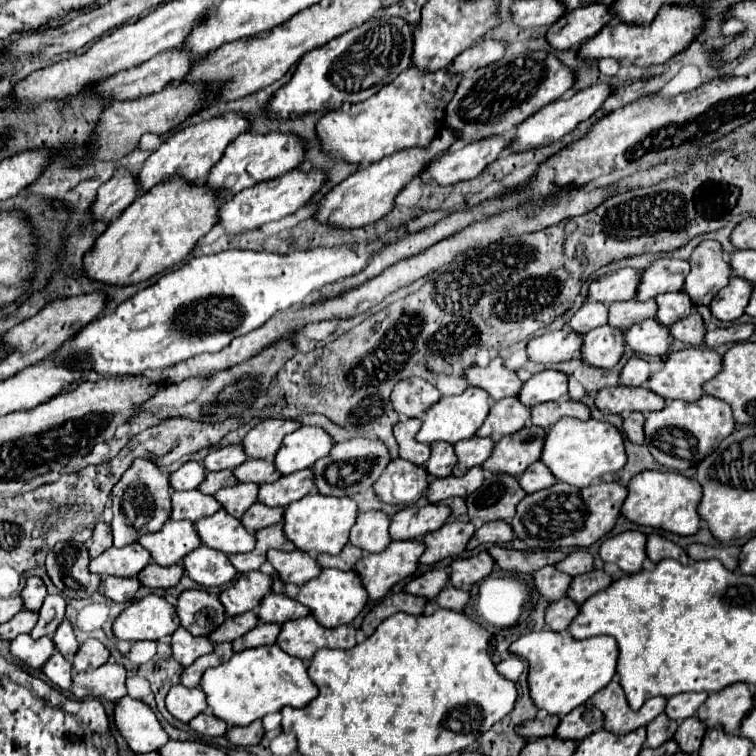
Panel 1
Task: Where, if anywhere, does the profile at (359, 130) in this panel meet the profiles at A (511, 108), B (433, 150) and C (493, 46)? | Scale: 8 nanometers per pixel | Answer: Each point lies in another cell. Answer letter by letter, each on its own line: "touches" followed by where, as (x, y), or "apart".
A: touches (451, 99)
B: touches (403, 149)
C: touches (453, 73)

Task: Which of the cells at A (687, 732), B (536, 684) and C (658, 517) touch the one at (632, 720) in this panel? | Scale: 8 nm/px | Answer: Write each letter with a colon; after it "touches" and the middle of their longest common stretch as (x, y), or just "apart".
A: apart
B: touches (600, 688)
C: apart

